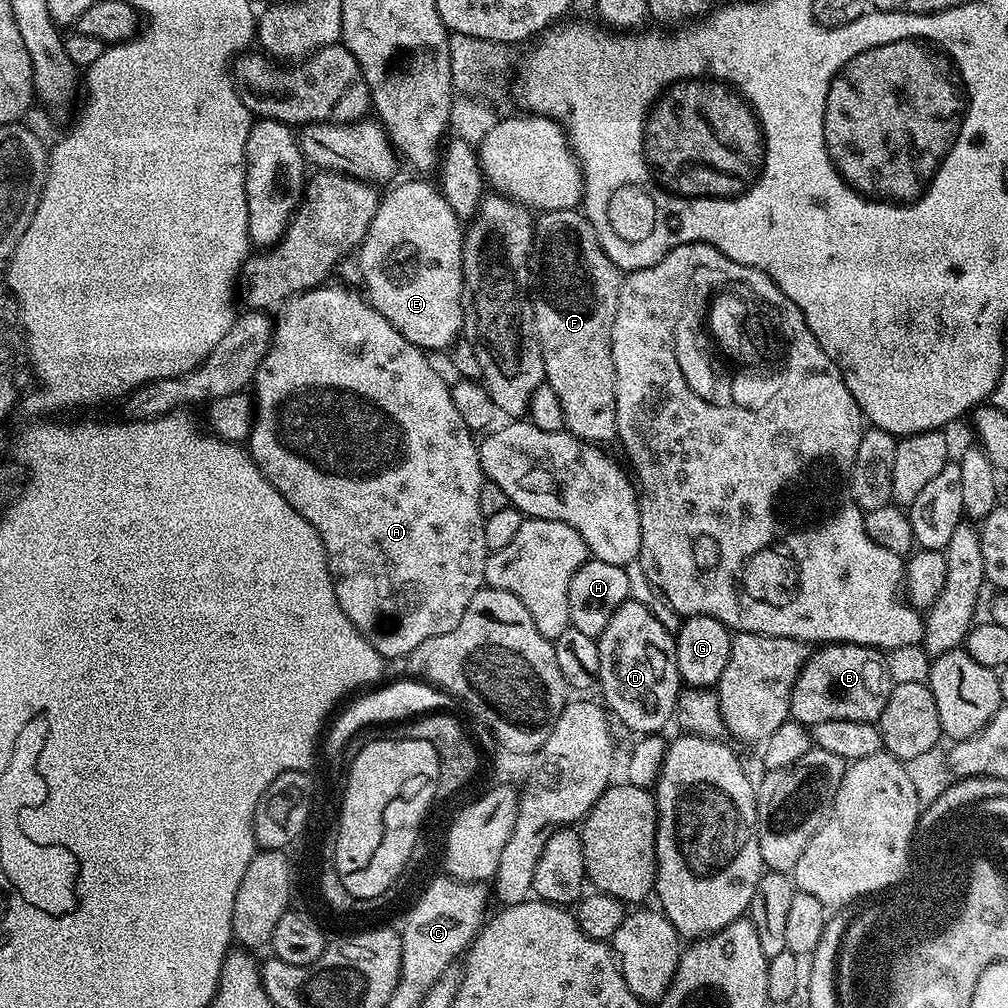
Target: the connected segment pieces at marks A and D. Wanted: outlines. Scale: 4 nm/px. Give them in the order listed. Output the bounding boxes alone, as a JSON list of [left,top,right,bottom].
[[250,287,490,658],[596,598,682,734]]

